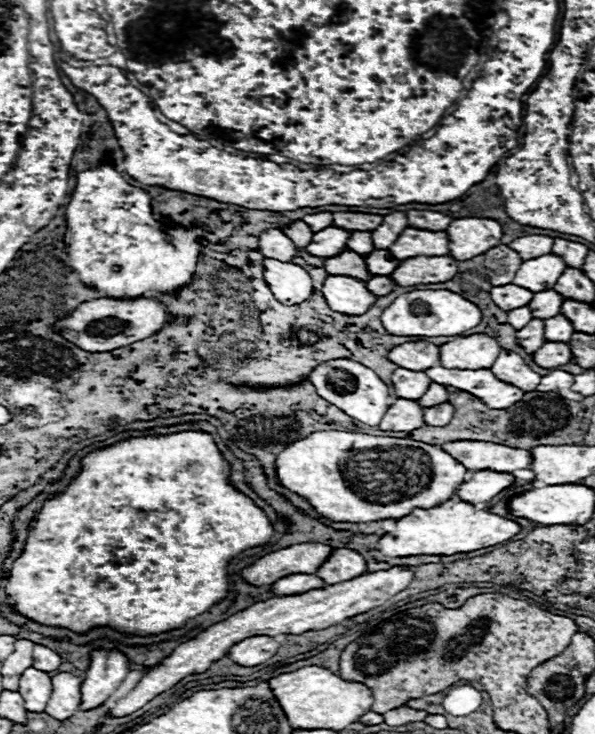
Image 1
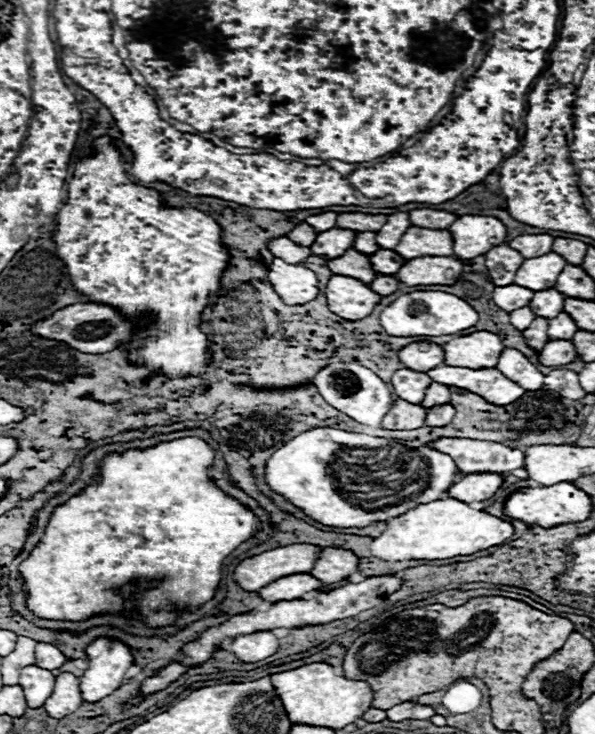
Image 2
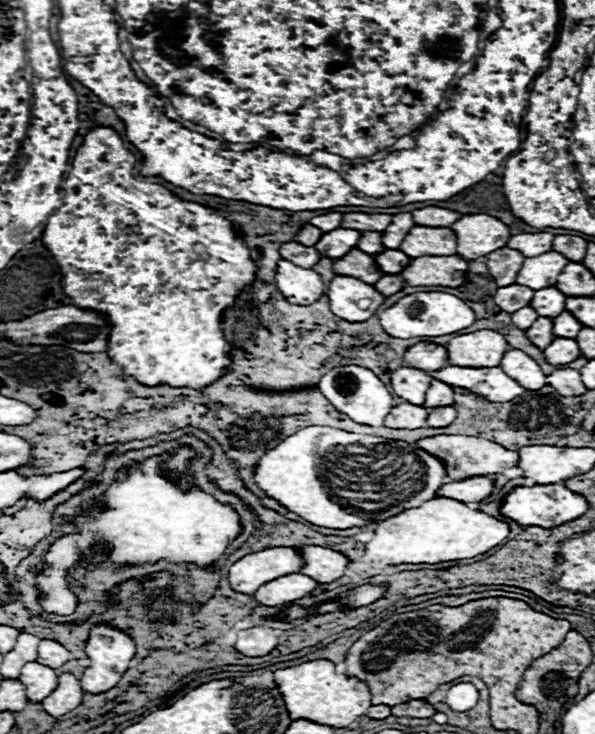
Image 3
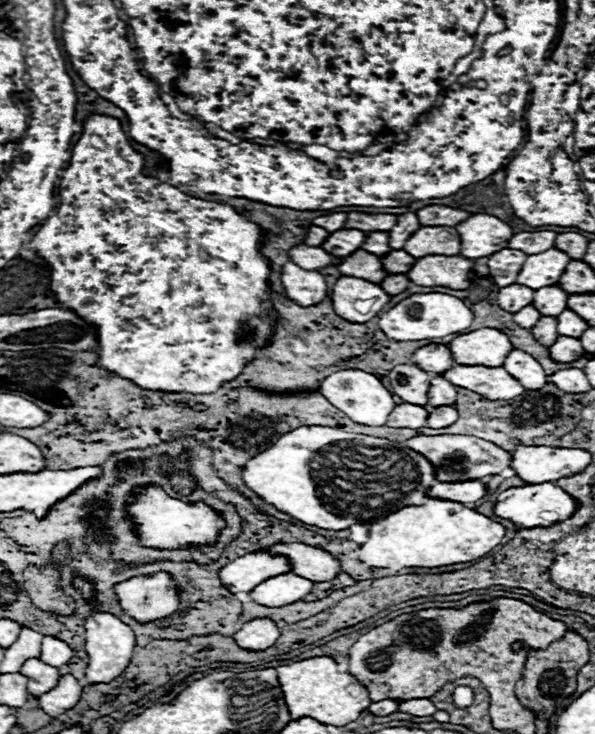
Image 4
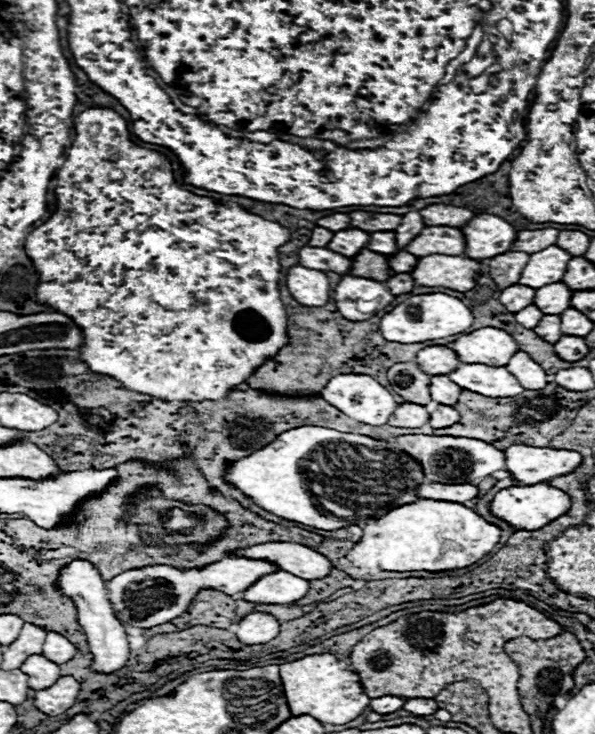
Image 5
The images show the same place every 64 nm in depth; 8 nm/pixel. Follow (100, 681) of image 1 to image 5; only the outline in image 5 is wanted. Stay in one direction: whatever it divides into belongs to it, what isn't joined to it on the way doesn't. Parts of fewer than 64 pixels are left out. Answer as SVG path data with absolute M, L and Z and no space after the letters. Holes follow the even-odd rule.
M72 560L70 564L60 568L56 588L74 602L76 618L88 636L88 646L94 656L92 670L94 672L114 672L114 670L122 668L130 656L126 630L114 616L114 610L106 596L106 584L104 584L98 568L94 568L92 562L88 562L88 560Z

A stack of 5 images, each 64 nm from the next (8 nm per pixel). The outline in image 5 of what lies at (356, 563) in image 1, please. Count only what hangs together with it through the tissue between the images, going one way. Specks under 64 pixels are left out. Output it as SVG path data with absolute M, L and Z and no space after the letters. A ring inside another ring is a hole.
M266 542L242 548L236 556L246 556L250 560L268 560L270 564L278 564L278 568L294 572L294 576L302 576L304 580L324 578L332 570L332 564L330 560L326 560L326 556L294 542Z

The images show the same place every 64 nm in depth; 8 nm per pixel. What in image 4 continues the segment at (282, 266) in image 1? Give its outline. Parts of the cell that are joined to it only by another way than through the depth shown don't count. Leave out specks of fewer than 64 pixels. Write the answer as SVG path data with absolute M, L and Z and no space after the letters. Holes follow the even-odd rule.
M294 262L284 264L282 268L282 284L286 296L298 306L314 306L328 296L326 278L316 270L304 270Z

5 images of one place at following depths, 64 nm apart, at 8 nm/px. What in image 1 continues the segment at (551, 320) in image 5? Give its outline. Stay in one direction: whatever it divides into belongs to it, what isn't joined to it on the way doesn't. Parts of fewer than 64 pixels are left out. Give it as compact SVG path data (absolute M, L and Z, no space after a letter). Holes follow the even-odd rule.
M532 318L530 324L526 324L526 328L518 330L516 332L516 338L520 342L520 346L526 350L526 352L536 352L542 344L544 344L544 320L538 320L538 318Z

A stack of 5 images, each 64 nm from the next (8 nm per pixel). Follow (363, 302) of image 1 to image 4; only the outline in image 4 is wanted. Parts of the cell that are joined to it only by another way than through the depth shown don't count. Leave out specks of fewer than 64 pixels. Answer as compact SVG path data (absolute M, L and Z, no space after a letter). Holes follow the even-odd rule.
M340 276L336 280L330 298L332 298L332 304L334 304L334 312L338 316L342 316L348 322L360 322L360 324L374 318L390 302L390 296L382 290L380 284L366 282L362 278L350 280L350 276ZM356 300L374 300L374 306L368 314L360 314L354 308Z

